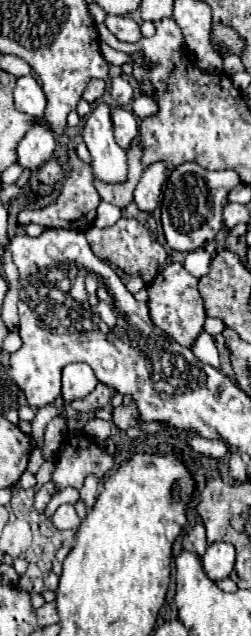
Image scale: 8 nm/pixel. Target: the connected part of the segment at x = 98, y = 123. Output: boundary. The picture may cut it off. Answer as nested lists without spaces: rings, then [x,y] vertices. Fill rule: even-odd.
[[[100,104],[90,112],[82,130],[82,138],[92,156],[90,166],[94,178],[106,184],[126,182],[126,152],[116,144],[112,136],[110,108],[106,104]]]

